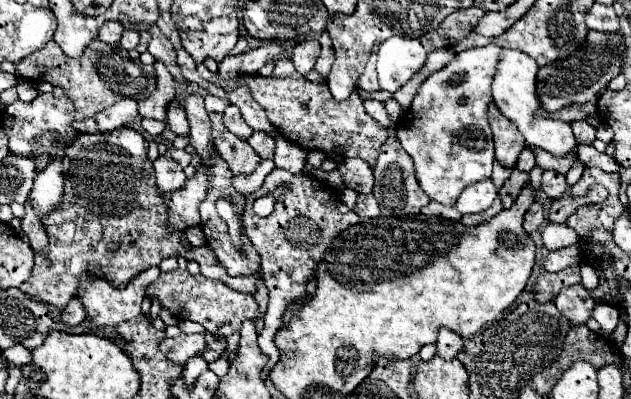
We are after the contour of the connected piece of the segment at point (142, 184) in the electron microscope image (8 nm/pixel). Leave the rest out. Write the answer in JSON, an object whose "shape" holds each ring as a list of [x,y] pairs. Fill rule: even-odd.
{"shape":[[[132,128],[78,136],[64,158],[64,204],[42,222],[48,234],[50,254],[36,256],[30,280],[19,287],[24,294],[64,310],[68,300],[76,296],[76,284],[80,284],[80,276],[84,276],[88,268],[104,268],[108,278],[116,282],[118,288],[124,288],[124,284],[142,270],[158,266],[160,260],[176,254],[196,260],[204,276],[216,278],[232,290],[244,294],[256,292],[256,274],[232,278],[208,246],[184,248],[180,244],[182,232],[166,232],[166,208],[154,186],[154,168],[146,158],[146,150],[148,142]],[[110,242],[120,242],[118,250],[110,252]]]}

